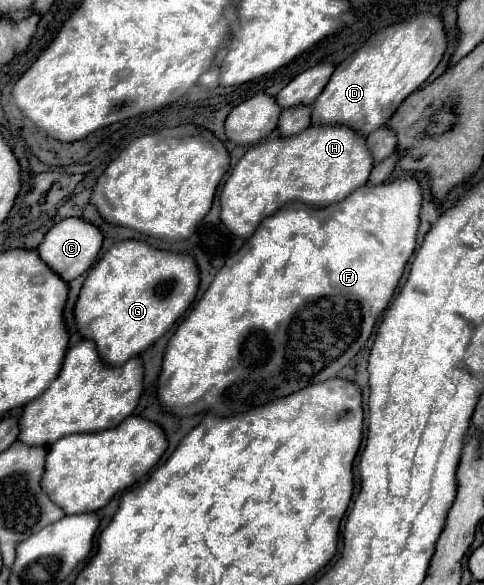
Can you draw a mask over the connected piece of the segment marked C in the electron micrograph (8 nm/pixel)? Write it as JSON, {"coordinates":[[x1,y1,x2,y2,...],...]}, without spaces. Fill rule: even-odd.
{"coordinates":[[69,217,69,219,59,221,57,225,53,225,47,231,47,235,45,235,43,243,37,247,37,251,39,251,41,259,61,275,63,281,71,281,93,265,93,261,97,259,97,253,101,251,101,245,103,245,103,233,99,227,95,227,93,223,89,223,81,217]]}

